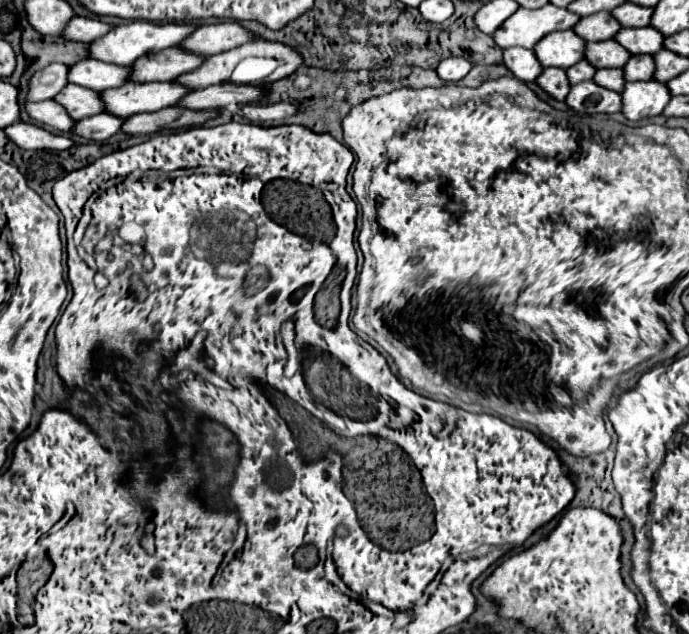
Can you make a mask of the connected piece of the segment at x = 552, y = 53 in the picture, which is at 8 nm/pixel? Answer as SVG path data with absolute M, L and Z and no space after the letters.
M560 30L544 36L540 44L536 44L536 52L540 60L548 66L570 68L572 64L584 60L586 56L586 40L578 36L574 30Z

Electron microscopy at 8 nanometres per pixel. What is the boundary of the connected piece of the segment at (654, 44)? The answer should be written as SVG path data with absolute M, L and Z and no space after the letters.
M622 28L620 36L616 36L624 48L632 54L656 54L664 46L664 36L654 28Z

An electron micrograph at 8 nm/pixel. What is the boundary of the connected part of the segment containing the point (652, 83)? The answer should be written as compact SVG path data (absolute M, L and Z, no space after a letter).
M636 80L624 86L624 116L628 120L652 118L664 112L672 100L670 88L658 80Z

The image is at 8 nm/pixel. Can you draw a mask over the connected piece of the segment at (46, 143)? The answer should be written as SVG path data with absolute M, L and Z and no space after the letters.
M16 122L8 128L4 128L4 132L8 134L8 138L18 144L24 150L68 150L72 148L76 142L66 136L66 134L54 134L50 130L44 130L42 126L36 124L24 124L24 122Z

